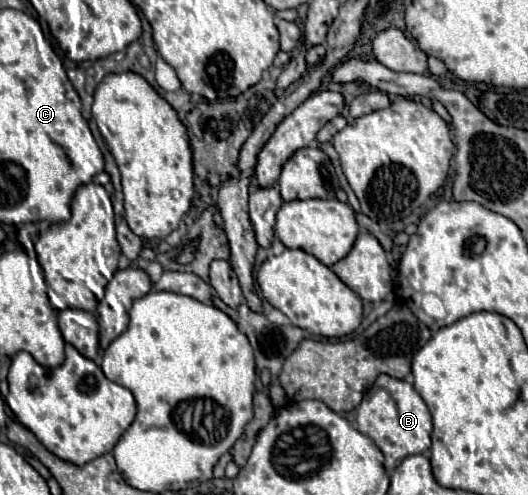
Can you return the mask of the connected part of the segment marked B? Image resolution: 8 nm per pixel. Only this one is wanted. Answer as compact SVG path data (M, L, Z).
M379 375L371 389L363 395L363 401L357 409L357 429L383 451L383 465L387 473L391 473L391 469L397 467L405 457L423 453L431 447L433 423L425 401L413 389L413 385L389 375Z

